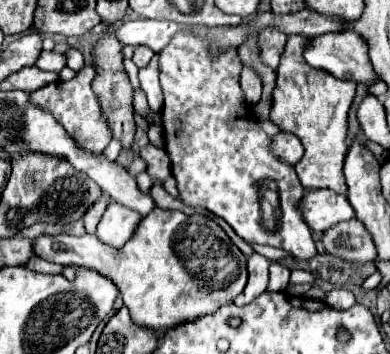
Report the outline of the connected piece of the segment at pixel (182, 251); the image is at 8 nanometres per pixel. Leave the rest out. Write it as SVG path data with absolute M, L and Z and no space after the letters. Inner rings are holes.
M154 208L148 216L144 216L136 226L134 236L126 242L124 248L112 248L100 242L96 235L92 234L84 234L84 236L46 234L34 240L34 254L48 262L76 264L84 268L96 268L96 272L104 272L104 276L116 280L122 300L132 314L132 320L156 332L174 328L186 320L196 320L204 314L212 314L220 306L234 302L234 298L244 290L248 280L246 256L238 252L238 248L232 244L226 232L212 218L204 214L186 216L180 210L164 210L164 208ZM194 252L216 252L216 258L206 258L206 260L216 260L216 268L220 266L218 264L220 258L224 258L224 264L232 262L232 270L230 270L232 278L226 282L228 288L212 288L212 286L224 286L224 284L216 282L214 278L206 280L202 272L190 274L188 264L194 258Z

